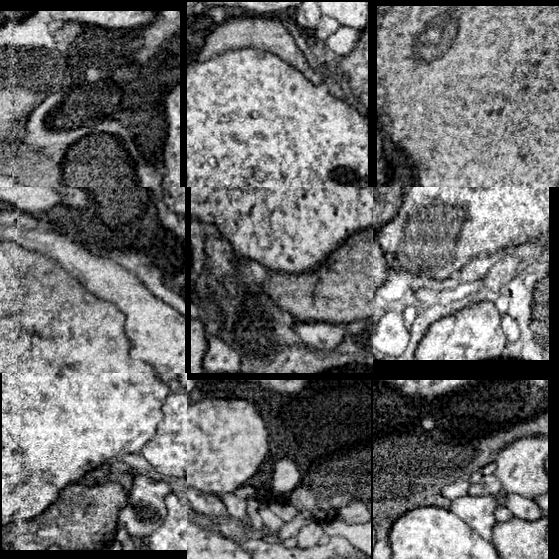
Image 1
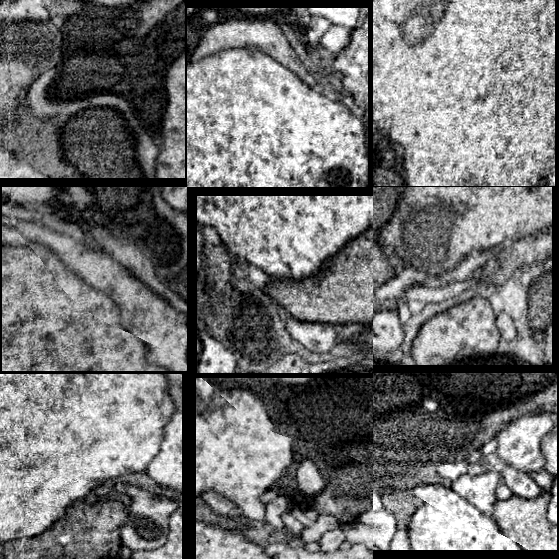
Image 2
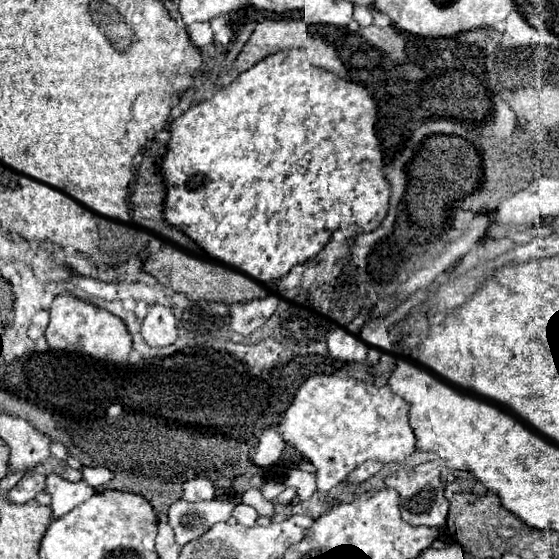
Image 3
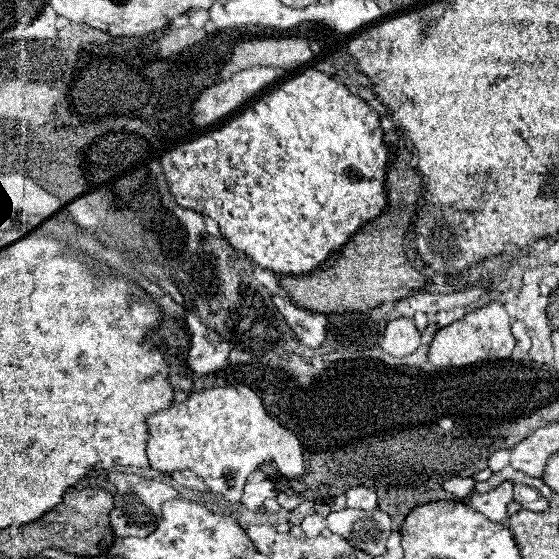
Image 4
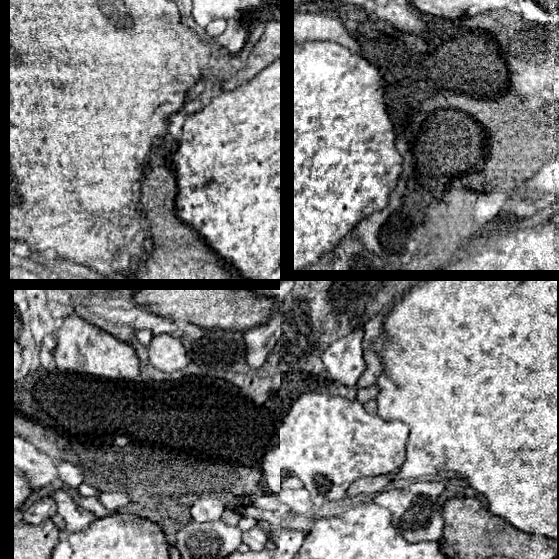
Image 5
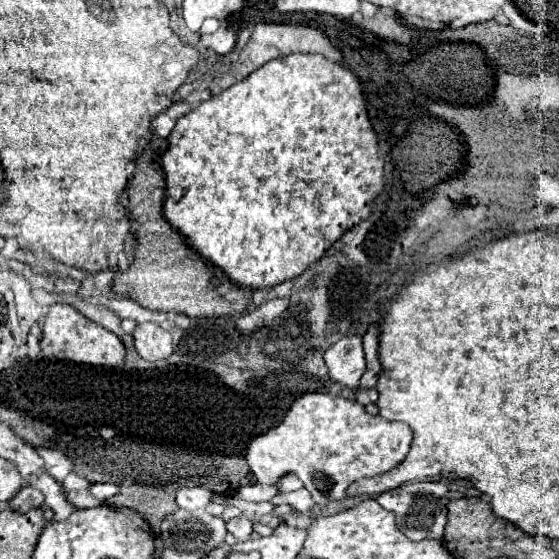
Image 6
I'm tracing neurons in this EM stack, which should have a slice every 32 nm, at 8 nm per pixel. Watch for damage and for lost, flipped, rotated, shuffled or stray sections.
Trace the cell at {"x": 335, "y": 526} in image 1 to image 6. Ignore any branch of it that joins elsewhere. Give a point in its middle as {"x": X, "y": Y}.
{"x": 187, "y": 536}

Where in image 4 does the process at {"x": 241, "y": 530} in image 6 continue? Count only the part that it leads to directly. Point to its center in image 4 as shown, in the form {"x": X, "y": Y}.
{"x": 313, "y": 525}

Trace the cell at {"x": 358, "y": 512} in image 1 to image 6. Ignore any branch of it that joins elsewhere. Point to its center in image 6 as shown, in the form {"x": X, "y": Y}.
{"x": 190, "y": 499}

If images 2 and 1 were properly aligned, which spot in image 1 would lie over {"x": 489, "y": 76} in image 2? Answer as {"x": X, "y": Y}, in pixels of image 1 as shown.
{"x": 507, "y": 89}

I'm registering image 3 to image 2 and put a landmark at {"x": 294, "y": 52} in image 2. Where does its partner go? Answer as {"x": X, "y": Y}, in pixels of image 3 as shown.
{"x": 243, "y": 51}

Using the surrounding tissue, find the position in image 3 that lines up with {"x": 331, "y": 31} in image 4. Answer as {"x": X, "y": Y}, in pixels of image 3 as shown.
{"x": 230, "y": 15}

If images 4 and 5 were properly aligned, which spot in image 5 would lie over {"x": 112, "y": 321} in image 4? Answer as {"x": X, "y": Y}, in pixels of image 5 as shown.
{"x": 439, "y": 329}

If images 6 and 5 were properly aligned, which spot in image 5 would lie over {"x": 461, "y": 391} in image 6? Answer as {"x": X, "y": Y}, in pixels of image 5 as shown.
{"x": 458, "y": 392}

